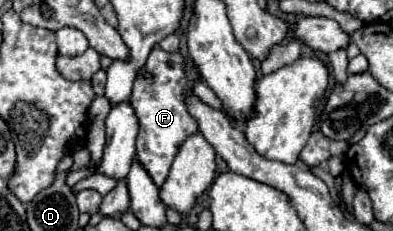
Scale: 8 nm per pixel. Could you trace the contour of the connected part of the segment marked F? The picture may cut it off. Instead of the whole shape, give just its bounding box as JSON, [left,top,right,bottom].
[130,47,198,187]

